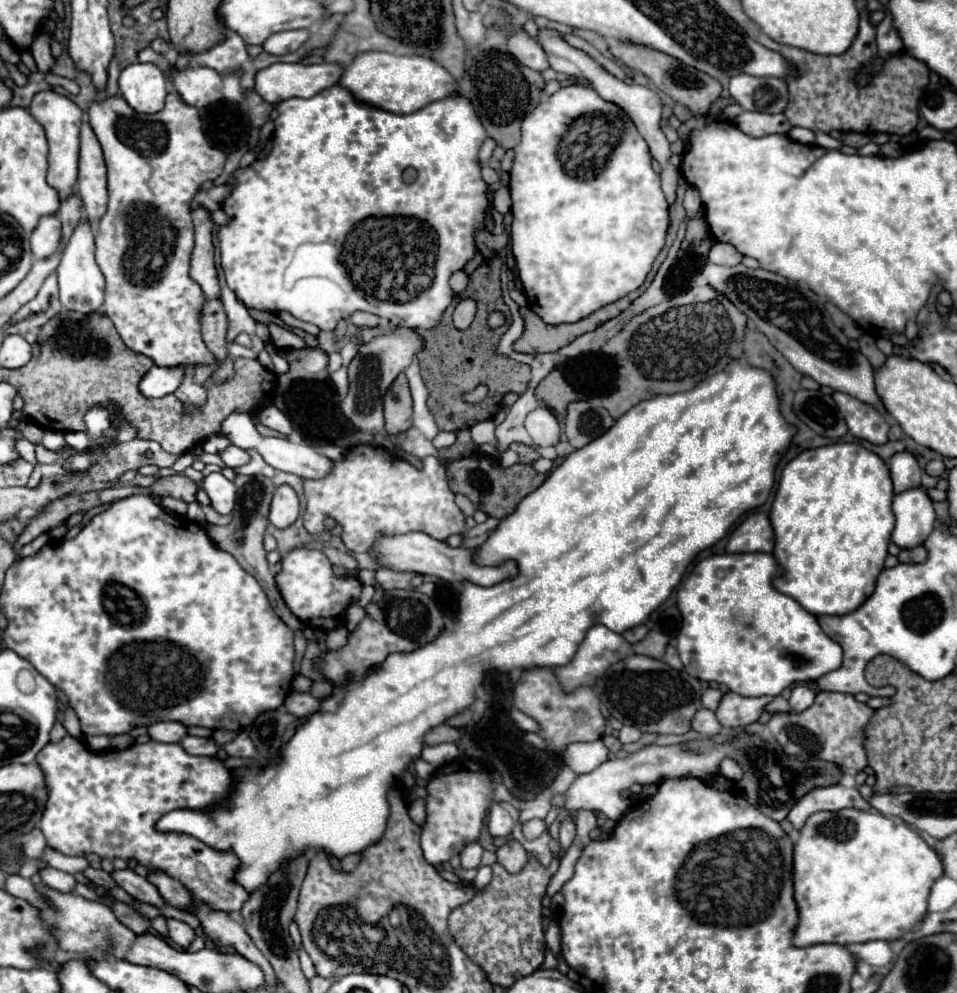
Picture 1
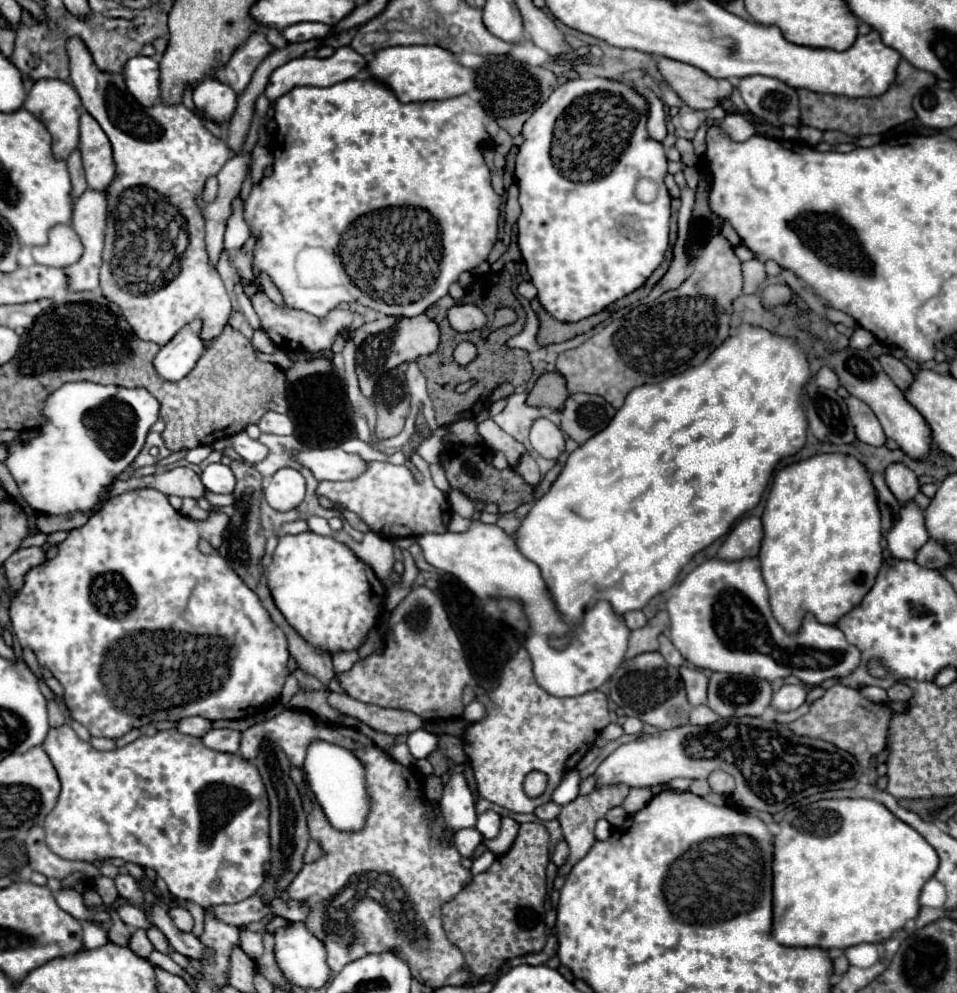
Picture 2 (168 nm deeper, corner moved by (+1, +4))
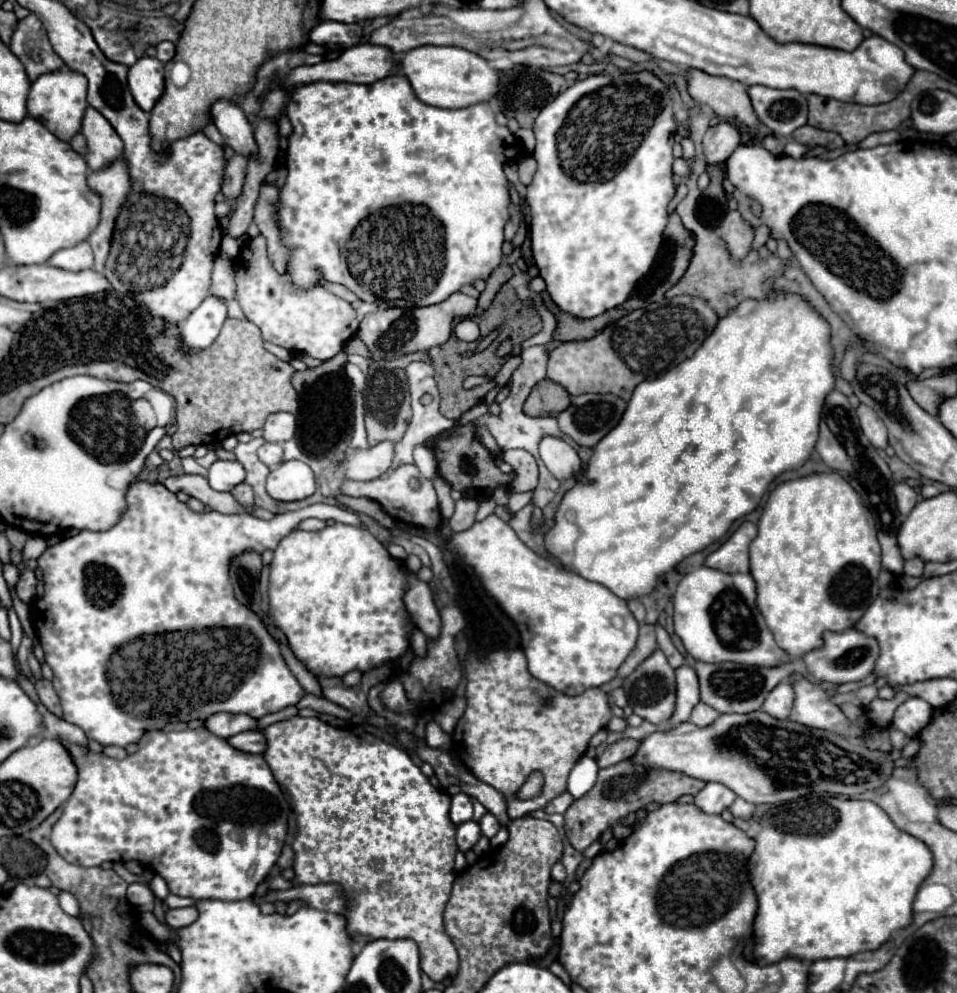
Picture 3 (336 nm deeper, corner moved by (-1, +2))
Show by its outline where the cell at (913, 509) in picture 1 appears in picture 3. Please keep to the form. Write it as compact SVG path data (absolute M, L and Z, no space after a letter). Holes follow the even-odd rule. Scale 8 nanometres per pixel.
M909 559L905 561L905 575L909 577L921 577L923 575L923 561L921 559Z

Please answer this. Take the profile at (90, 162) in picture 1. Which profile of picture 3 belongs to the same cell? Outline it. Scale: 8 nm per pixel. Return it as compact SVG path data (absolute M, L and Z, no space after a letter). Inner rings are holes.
M87 107L81 133L87 139L87 163L91 171L103 169L121 157L123 141L97 109Z

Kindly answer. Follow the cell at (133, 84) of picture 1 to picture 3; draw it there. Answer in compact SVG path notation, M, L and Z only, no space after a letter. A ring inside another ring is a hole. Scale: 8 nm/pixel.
M141 57L133 67L129 67L129 89L135 103L143 111L151 111L159 97L163 95L163 63L157 57Z

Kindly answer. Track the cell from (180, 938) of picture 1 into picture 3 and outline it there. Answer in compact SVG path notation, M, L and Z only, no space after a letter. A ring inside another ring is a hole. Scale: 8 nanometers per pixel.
M183 907L183 909L169 909L165 915L165 921L179 929L179 927L187 927L197 919L197 909L195 907Z

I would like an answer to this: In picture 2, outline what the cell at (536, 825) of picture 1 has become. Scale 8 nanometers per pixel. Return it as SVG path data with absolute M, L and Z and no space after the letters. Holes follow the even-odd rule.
M545 803L545 805L541 805L539 809L535 809L535 815L541 819L541 821L551 821L551 819L555 819L557 815L559 815L559 811L561 811L561 807L557 805L557 803Z

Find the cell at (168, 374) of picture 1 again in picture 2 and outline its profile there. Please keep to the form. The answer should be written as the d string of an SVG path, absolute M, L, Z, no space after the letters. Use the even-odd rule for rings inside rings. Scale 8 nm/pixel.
M199 321L183 327L153 359L155 373L161 381L181 381L203 355L203 341L199 339Z

